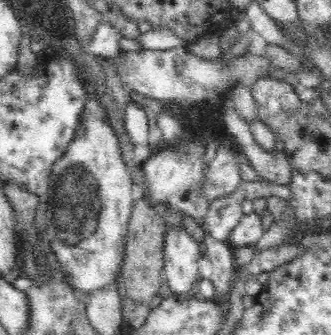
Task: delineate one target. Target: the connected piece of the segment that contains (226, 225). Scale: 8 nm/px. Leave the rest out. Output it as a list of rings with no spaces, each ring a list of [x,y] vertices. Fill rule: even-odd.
[[[225,192],[212,200],[207,219],[208,232],[215,238],[229,240],[240,220],[246,215],[244,200],[253,197],[248,192]]]

